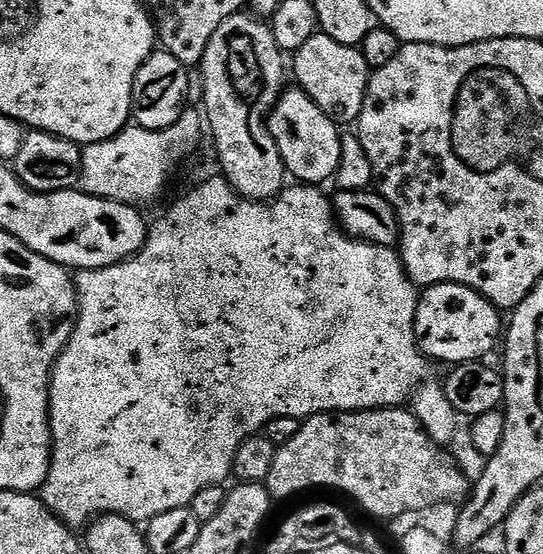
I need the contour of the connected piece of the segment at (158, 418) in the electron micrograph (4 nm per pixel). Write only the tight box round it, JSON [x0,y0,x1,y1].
[39,174,454,530]

